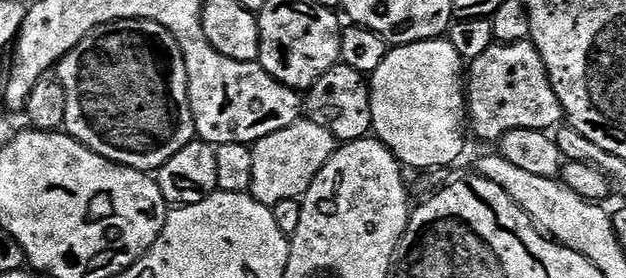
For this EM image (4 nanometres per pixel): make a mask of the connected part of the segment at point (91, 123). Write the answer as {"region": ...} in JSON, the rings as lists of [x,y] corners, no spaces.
{"region":[[[145,19],[117,20],[114,23],[99,26],[90,35],[86,35],[72,51],[68,52],[57,64],[57,78],[64,89],[66,134],[77,142],[84,143],[93,153],[114,163],[120,163],[123,167],[132,167],[138,171],[151,173],[154,172],[154,167],[159,167],[162,163],[164,166],[168,162],[169,155],[168,152],[163,152],[163,146],[170,141],[171,134],[175,131],[175,115],[171,112],[171,91],[167,88],[167,71],[163,68],[163,39],[165,40],[165,30],[160,24],[151,23]]]}

